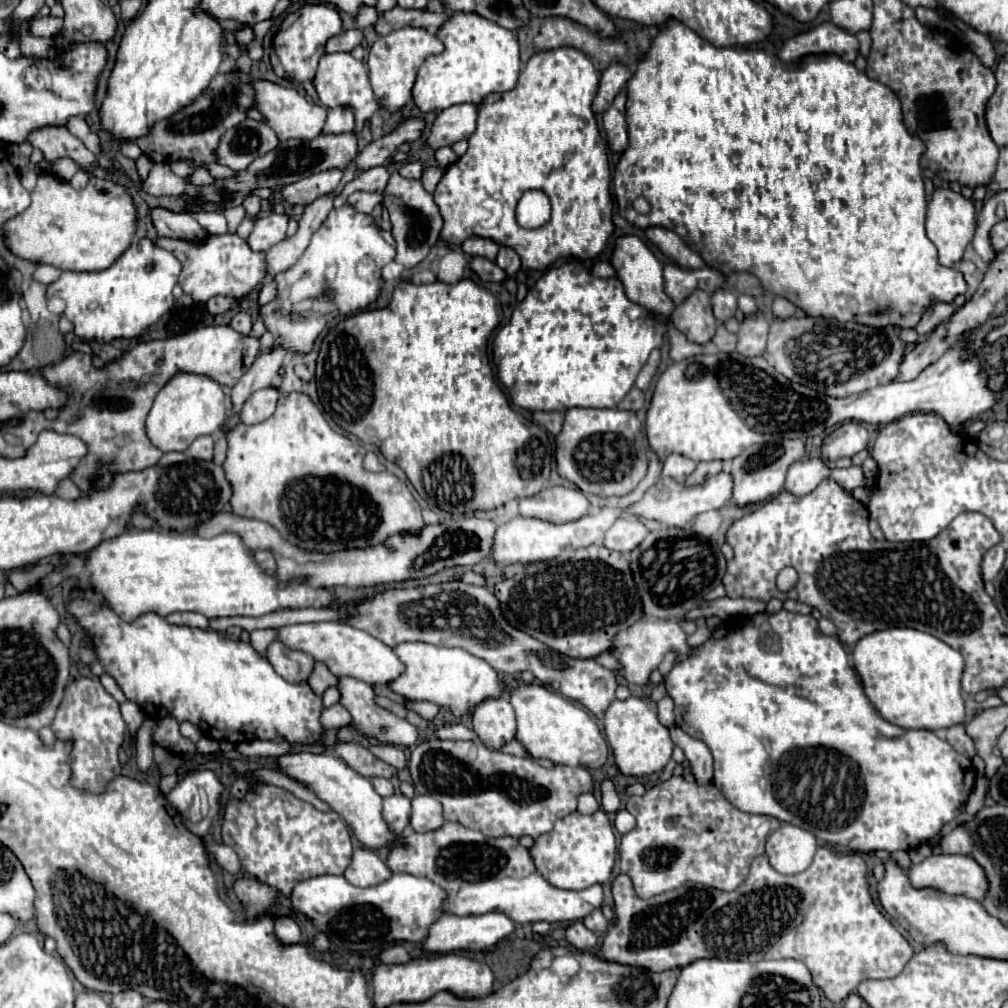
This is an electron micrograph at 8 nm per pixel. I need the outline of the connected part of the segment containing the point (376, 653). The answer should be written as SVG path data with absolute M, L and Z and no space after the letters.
M340 622L292 624L292 626L280 628L278 638L286 646L292 646L292 650L304 650L314 660L324 662L334 676L352 676L352 678L362 680L370 686L390 684L406 670L402 660L396 656L394 648L386 646L384 642L370 636L368 632L358 630L354 626L348 626L348 624L340 624Z

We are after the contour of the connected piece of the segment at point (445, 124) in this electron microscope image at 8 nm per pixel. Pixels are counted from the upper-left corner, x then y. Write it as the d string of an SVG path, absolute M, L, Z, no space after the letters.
M458 104L438 112L426 140L428 146L432 150L438 150L442 146L452 146L458 140L470 138L470 134L476 130L476 114L476 104Z

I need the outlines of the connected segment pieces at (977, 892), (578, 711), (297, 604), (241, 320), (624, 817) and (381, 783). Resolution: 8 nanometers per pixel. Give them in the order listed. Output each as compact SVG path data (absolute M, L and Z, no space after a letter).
M942 852L922 860L920 864L912 864L908 868L908 880L914 888L934 888L944 894L962 894L980 902L984 898L984 890L988 890L988 880L984 878L984 870L980 864L968 856L946 856Z
M522 684L510 694L510 702L516 712L520 740L532 758L546 758L554 764L600 768L608 758L608 746L598 730L596 720L578 704L562 694L550 692L540 684Z
M132 530L114 540L102 542L86 554L86 568L90 570L90 584L94 592L102 594L106 604L124 620L134 622L146 612L168 616L172 612L200 612L206 618L218 616L264 616L282 608L322 608L332 604L332 594L324 588L310 588L304 578L292 580L288 586L278 586L274 576L262 574L252 552L238 534L220 534L214 538L200 538L196 534L174 534L160 530Z
M236 312L236 314L232 316L230 326L232 326L236 332L240 332L240 334L248 334L250 328L252 328L252 318L250 318L246 312Z
M618 810L616 812L616 820L614 820L614 826L620 834L626 834L628 830L632 830L636 826L636 818L628 812L628 810Z
M370 778L370 782L372 782L374 790L376 790L382 798L394 794L394 786L392 786L392 782L390 782L388 778Z

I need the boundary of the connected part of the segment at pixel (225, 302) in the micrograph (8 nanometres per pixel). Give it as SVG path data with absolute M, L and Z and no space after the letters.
M216 296L216 298L210 298L210 300L206 302L206 310L208 310L212 316L224 314L224 312L228 312L228 310L232 310L232 308L238 308L238 304L236 304L236 300L226 298L226 296Z

